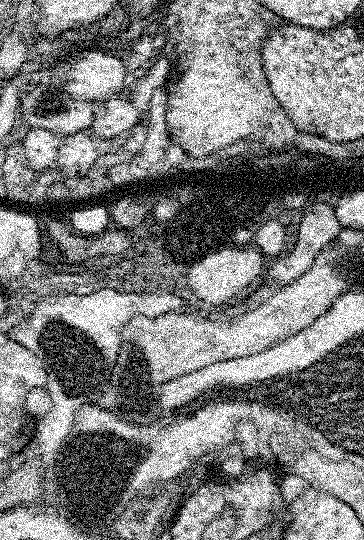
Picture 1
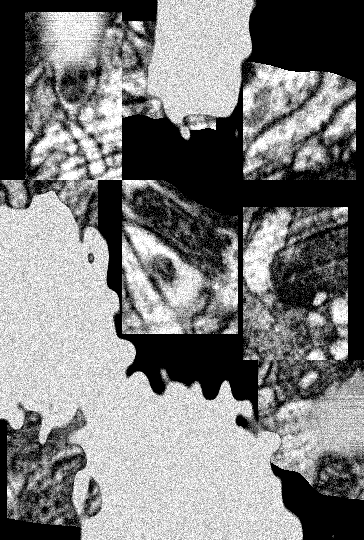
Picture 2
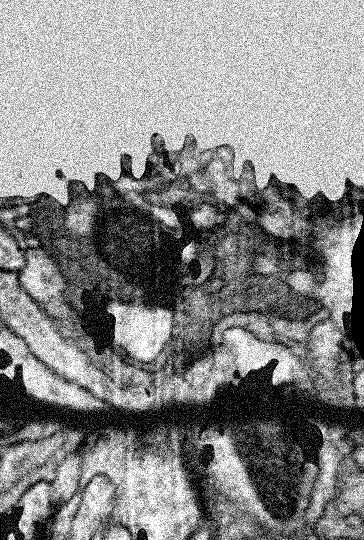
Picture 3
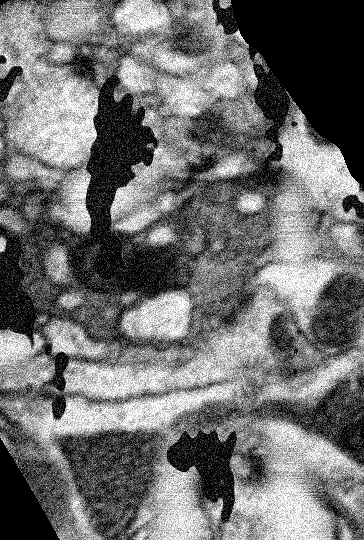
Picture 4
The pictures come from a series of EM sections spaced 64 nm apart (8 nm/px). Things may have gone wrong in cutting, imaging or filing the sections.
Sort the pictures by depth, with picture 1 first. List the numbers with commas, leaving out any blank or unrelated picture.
1, 4, 3, 2

